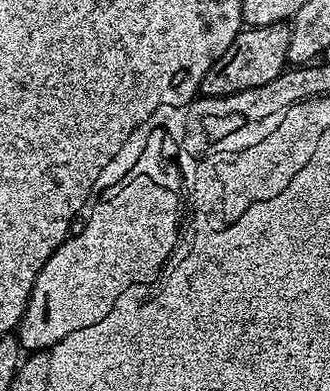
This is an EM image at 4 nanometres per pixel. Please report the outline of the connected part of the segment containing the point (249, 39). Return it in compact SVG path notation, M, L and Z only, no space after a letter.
M251 26L243 28L231 40L231 48L215 60L213 67L201 82L200 93L206 98L222 98L235 92L243 92L251 88L259 88L263 84L271 84L286 69L289 57L289 26Z

